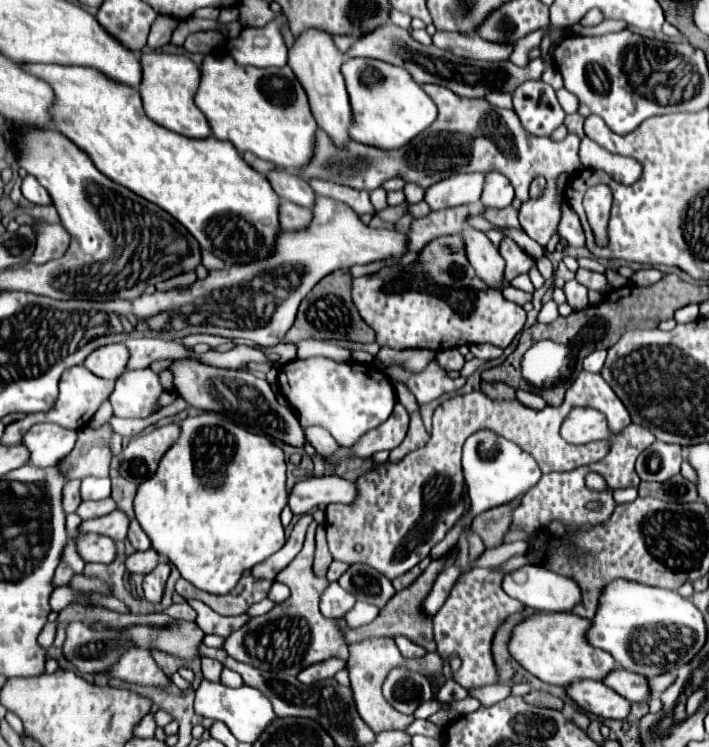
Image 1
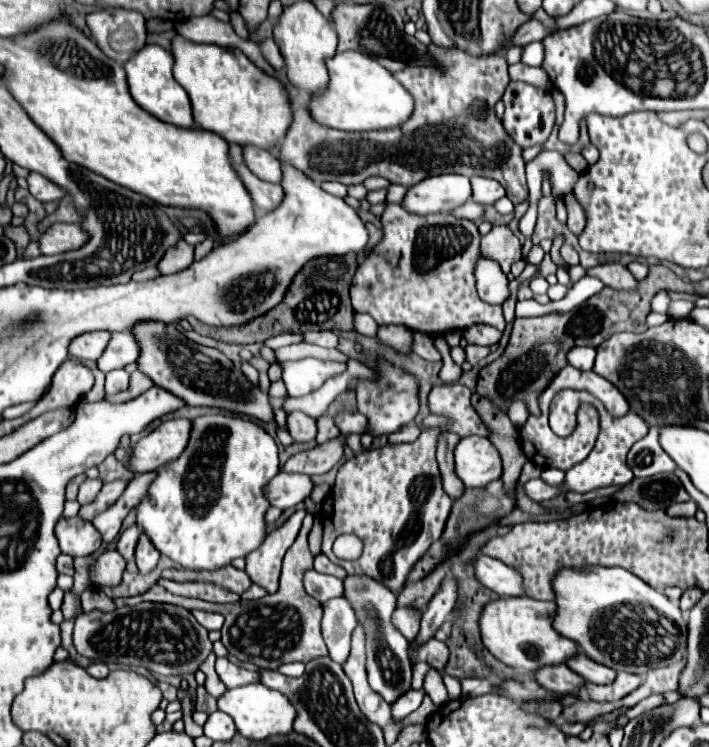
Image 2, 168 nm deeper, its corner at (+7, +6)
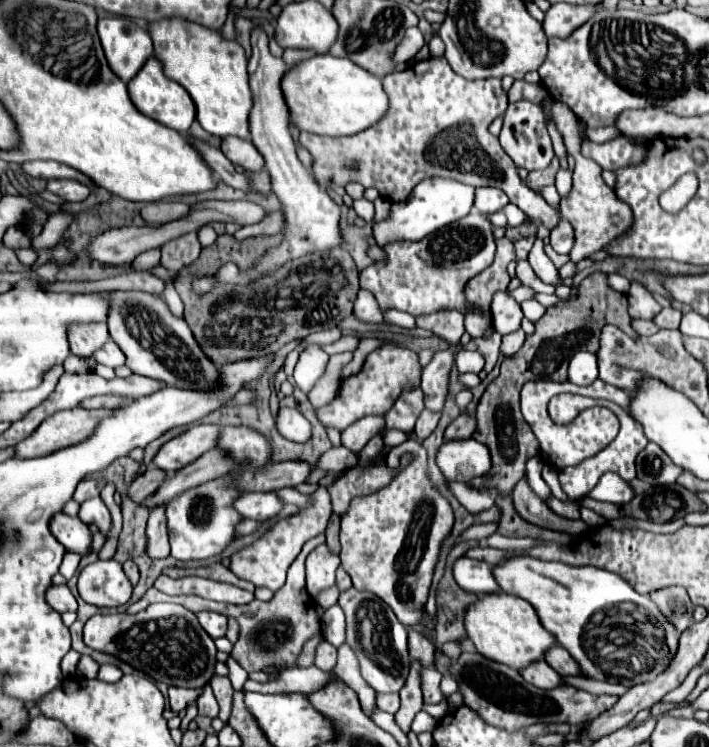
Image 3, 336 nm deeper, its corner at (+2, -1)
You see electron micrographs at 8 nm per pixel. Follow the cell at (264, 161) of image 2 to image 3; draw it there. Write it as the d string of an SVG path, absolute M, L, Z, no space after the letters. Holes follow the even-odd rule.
M227 137L221 139L221 151L227 155L227 159L245 171L261 171L265 161L261 153L255 149L251 141L239 139L239 137Z

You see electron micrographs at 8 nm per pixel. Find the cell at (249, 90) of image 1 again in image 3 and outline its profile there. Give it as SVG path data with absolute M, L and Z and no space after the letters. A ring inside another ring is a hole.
M161 19L159 23L147 23L147 31L153 39L155 59L163 65L169 79L187 89L197 107L197 121L201 127L217 137L249 137L249 111L253 107L247 57L237 41L229 41L219 31L207 29L187 19Z

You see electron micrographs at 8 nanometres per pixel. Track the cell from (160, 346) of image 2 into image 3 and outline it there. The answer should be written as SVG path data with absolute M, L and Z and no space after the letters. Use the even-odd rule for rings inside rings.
M107 291L111 295L111 315L107 327L111 339L123 349L127 367L145 377L165 381L181 389L211 389L217 385L219 367L199 349L185 319L175 317L161 295L147 291Z

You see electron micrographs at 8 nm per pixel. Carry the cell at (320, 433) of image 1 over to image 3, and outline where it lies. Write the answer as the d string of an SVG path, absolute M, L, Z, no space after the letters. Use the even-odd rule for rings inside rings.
M279 407L275 425L283 437L287 437L289 441L295 441L295 443L305 443L311 437L311 425L297 409Z

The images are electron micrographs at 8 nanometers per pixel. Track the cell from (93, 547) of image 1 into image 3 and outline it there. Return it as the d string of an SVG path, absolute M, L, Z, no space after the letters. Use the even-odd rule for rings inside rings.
M59 513L55 515L55 519L51 519L49 527L55 539L67 551L79 555L87 555L91 551L91 531L79 517L69 517L67 513Z

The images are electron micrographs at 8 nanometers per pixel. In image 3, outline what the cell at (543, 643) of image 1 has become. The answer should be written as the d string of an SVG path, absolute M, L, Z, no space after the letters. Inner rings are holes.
M495 591L495 595L481 595L465 609L463 623L467 637L481 655L515 669L523 669L531 661L543 659L545 651L555 645L555 637L539 623L531 603L503 591Z

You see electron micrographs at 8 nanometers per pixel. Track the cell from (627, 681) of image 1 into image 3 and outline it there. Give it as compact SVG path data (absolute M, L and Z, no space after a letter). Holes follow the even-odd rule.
M555 645L551 647L551 651L547 651L547 655L543 657L559 675L581 675L579 665L571 659L571 655L561 647Z

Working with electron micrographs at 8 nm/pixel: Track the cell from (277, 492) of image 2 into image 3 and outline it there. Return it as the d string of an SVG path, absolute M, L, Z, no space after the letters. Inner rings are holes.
M243 493L231 507L235 507L235 511L243 515L243 519L267 521L281 511L283 503L277 499L275 493Z

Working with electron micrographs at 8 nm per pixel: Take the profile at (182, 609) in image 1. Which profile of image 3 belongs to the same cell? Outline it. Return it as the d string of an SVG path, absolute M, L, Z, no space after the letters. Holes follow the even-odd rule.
M319 535L311 541L305 543L303 551L299 553L299 557L293 561L293 565L289 567L289 573L287 573L287 583L283 585L281 591L277 591L273 595L273 599L267 603L267 601L257 601L253 599L251 603L247 605L231 605L231 603L219 603L219 601L209 601L209 599L199 599L195 595L183 595L183 597L169 597L169 595L163 595L159 593L155 587L151 587L143 599L139 599L137 603L137 611L139 609L145 609L147 605L151 603L157 603L157 601L171 601L171 603L179 603L183 607L187 607L189 611L197 613L201 609L211 609L211 611L217 611L217 613L227 613L227 615L233 615L237 619L237 623L241 625L241 635L239 635L239 641L233 645L233 651L231 651L231 657L245 669L245 671L261 671L265 667L281 667L281 669L287 669L287 667L293 667L295 665L295 659L297 655L301 653L301 647L303 643L315 635L319 631L319 619L317 619L317 613L315 613L315 603L311 605L311 597L305 589L305 557L317 547L325 543L325 537Z

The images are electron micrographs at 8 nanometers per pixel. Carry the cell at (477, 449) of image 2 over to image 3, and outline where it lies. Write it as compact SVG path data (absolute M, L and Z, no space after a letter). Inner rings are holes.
M459 439L459 441L443 441L435 455L435 463L451 481L465 481L489 473L491 457L489 449L475 439Z

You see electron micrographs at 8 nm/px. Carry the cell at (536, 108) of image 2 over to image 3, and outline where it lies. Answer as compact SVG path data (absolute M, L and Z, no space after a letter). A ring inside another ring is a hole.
M517 101L511 103L503 117L503 129L499 135L499 143L505 149L505 153L513 159L517 167L523 167L527 171L539 171L549 167L551 159L555 157L549 133L545 129L545 113L541 105L533 105L529 101Z

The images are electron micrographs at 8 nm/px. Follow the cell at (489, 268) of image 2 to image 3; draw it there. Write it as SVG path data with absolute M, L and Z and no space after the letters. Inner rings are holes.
M507 291L495 293L495 299L491 303L491 315L493 315L493 329L499 335L515 333L521 327L523 311L519 303L507 295Z

